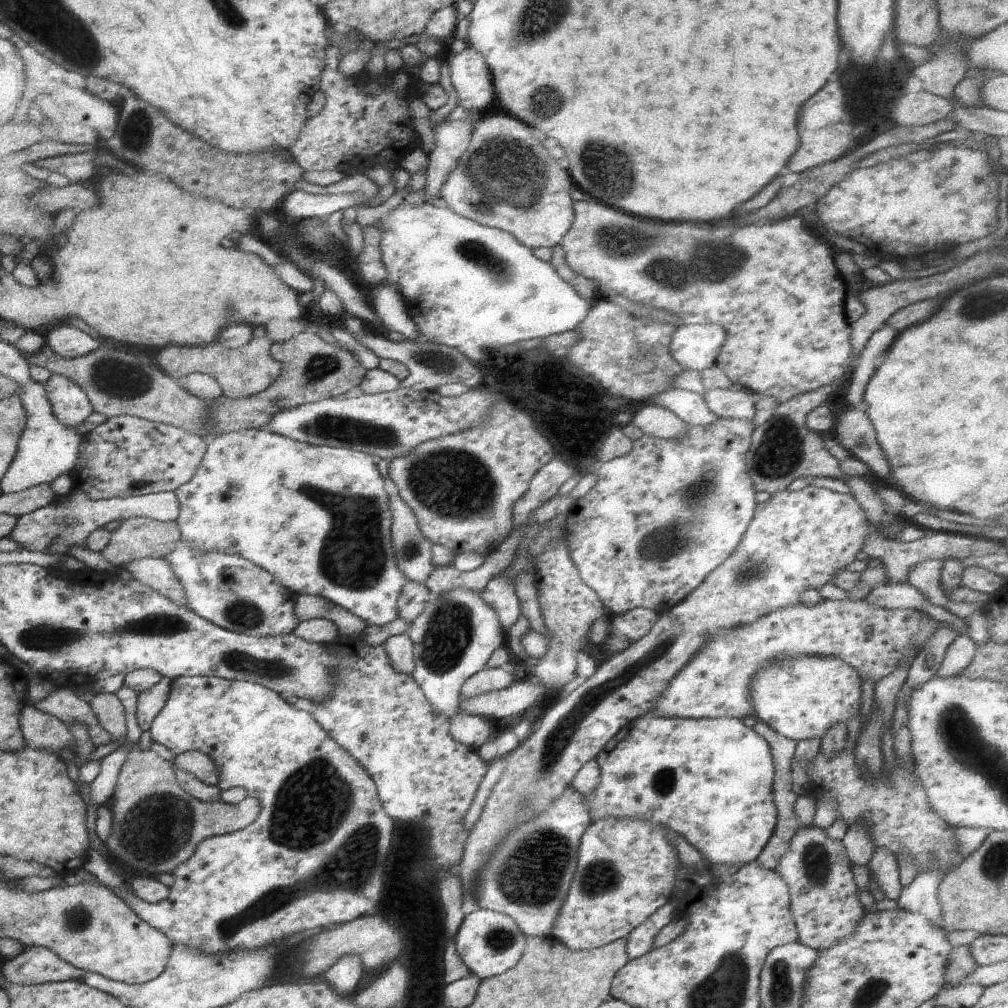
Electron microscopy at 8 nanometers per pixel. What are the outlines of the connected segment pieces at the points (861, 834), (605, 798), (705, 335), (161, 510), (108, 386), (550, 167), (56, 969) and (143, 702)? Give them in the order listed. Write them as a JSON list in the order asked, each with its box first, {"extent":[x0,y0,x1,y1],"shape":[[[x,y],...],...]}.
[{"extent":[841,821,875,867],"shape":[[[859,821],[848,828],[841,841],[852,867],[855,864],[869,866],[871,860],[875,858],[875,848],[863,826],[863,821]]]},{"extent":[583,713,777,865],"shape":[[[650,713],[640,715],[624,728],[621,728],[614,738],[611,738],[600,751],[596,758],[600,769],[600,784],[593,794],[583,797],[589,806],[592,821],[598,819],[640,819],[642,821],[654,821],[666,826],[670,831],[682,834],[682,836],[701,852],[704,860],[718,863],[719,865],[731,865],[734,863],[746,863],[756,860],[770,840],[777,825],[777,808],[773,795],[773,782],[775,768],[771,755],[770,745],[752,730],[752,727],[744,725],[740,719],[718,717],[713,719],[689,719],[682,717],[661,717]]]},{"extent":[672,324,725,372],"shape":[[[717,324],[680,326],[673,334],[672,358],[685,370],[701,372],[717,364],[725,336],[724,327]]]},{"extent":[10,490,180,554],"shape":[[[83,490],[68,494],[62,503],[54,500],[48,506],[18,517],[16,528],[10,538],[26,547],[26,550],[45,553],[67,554],[72,547],[84,547],[92,531],[100,529],[107,522],[128,519],[130,517],[148,517],[157,521],[176,521],[180,512],[174,491],[150,493],[133,497],[114,497],[113,499],[92,500]]]},{"extent":[24,346,209,434],"shape":[[[100,346],[95,351],[81,357],[73,359],[63,359],[58,355],[55,358],[48,358],[42,353],[42,350],[32,355],[24,355],[26,362],[32,365],[38,365],[48,370],[49,374],[57,374],[71,381],[74,381],[86,393],[94,411],[103,414],[106,419],[118,415],[130,415],[131,417],[140,417],[147,421],[156,421],[167,425],[174,425],[186,429],[189,433],[201,434],[209,425],[208,402],[188,394],[170,375],[163,373],[157,366],[151,363],[150,357],[144,354],[134,354],[132,350],[119,350],[109,346]]]},{"extent":[441,114,575,250],"shape":[[[510,114],[480,118],[472,131],[468,148],[441,188],[442,203],[460,216],[513,234],[518,242],[532,250],[540,246],[552,248],[560,244],[573,223],[574,200],[570,190],[575,184],[564,162],[549,155],[543,140],[540,131]]]},{"extent":[3,947,86,985],"shape":[[[25,947],[14,959],[3,964],[3,980],[8,985],[39,985],[82,981],[86,972],[65,961],[52,949]]]},{"extent":[137,677,172,731],"shape":[[[162,677],[152,688],[142,691],[137,697],[137,721],[143,731],[149,730],[157,714],[166,704],[172,680]]]}]

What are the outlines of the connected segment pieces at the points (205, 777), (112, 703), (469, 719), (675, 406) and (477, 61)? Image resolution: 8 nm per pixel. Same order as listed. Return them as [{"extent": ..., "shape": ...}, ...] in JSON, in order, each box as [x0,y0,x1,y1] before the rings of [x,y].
[{"extent":[174,751,219,785],"shape":[[[188,751],[174,757],[174,765],[190,776],[195,776],[200,782],[207,785],[217,785],[219,768],[212,759],[200,751]]]},{"extent":[89,693,126,746],"shape":[[[99,693],[89,701],[98,722],[109,734],[107,742],[120,740],[126,746],[126,718],[122,702],[114,693]]]},{"extent":[449,711,494,751],"shape":[[[458,711],[454,716],[449,718],[450,736],[459,743],[478,751],[494,734],[490,730],[488,720],[481,716],[469,715]]]},{"extent":[651,389,719,426],"shape":[[[664,389],[656,393],[651,402],[671,410],[687,425],[708,426],[719,418],[708,408],[705,398],[697,393],[680,389]]]},{"extent":[448,46,495,112],"shape":[[[468,46],[459,54],[451,55],[448,64],[458,104],[464,109],[484,112],[495,95],[484,55]]]}]

